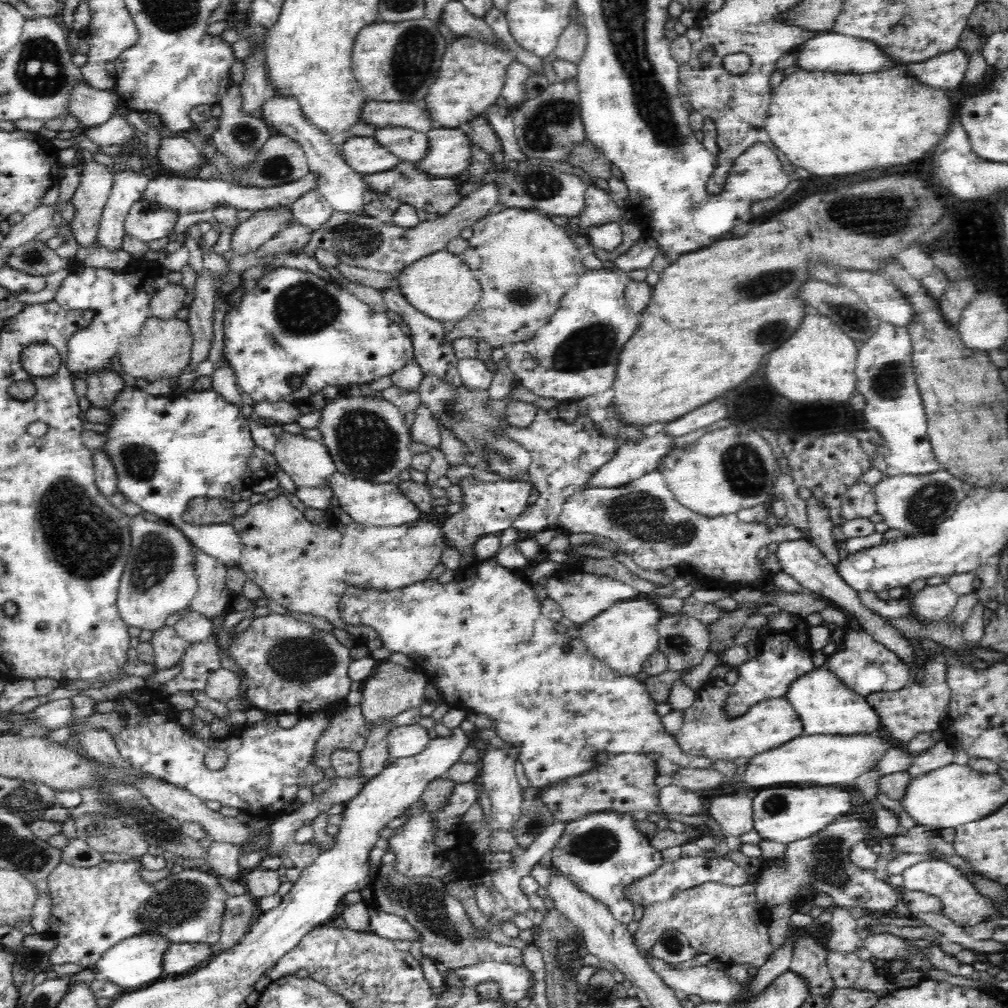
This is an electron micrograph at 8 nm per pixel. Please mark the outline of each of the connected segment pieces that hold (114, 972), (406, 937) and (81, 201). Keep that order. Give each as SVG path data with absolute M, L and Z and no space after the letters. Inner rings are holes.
M158 935L134 936L122 940L120 944L109 948L108 952L100 957L100 960L93 966L92 971L97 975L97 979L108 981L116 984L116 986L122 986L122 988L130 988L130 990L152 984L152 982L158 980L158 976L162 976L162 959L168 945Z
M374 906L369 907L369 913L372 919L372 932L375 932L378 936L386 937L393 941L424 942L421 932L406 924L400 916L384 914Z
M83 151L83 155L86 162L81 173L80 184L71 198L76 207L75 216L69 223L80 248L88 250L88 248L92 248L98 243L99 218L108 194L112 175L110 175L110 170L106 166L94 162L94 154L91 154L90 151Z

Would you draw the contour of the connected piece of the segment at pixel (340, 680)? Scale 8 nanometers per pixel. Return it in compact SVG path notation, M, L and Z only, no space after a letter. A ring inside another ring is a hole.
M270 613L254 618L238 638L230 638L228 642L230 657L250 679L250 701L254 708L266 714L294 714L308 718L328 708L330 703L344 702L350 691L348 646L340 644L332 632L318 630L310 622Z

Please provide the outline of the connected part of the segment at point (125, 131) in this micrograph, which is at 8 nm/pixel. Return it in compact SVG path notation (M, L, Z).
M117 107L113 118L100 126L81 129L81 132L86 136L86 140L98 146L128 145L128 142L136 135L135 128L128 124L125 116L118 112Z

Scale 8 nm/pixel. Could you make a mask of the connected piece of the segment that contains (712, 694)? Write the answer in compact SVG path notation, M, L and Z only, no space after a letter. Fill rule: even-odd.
M711 678L695 692L694 702L684 711L684 724L675 734L682 751L689 755L723 761L749 759L756 752L782 746L805 734L802 720L788 698L762 700L753 704L741 718L734 721L724 719L721 702L726 698L730 687L724 678Z

